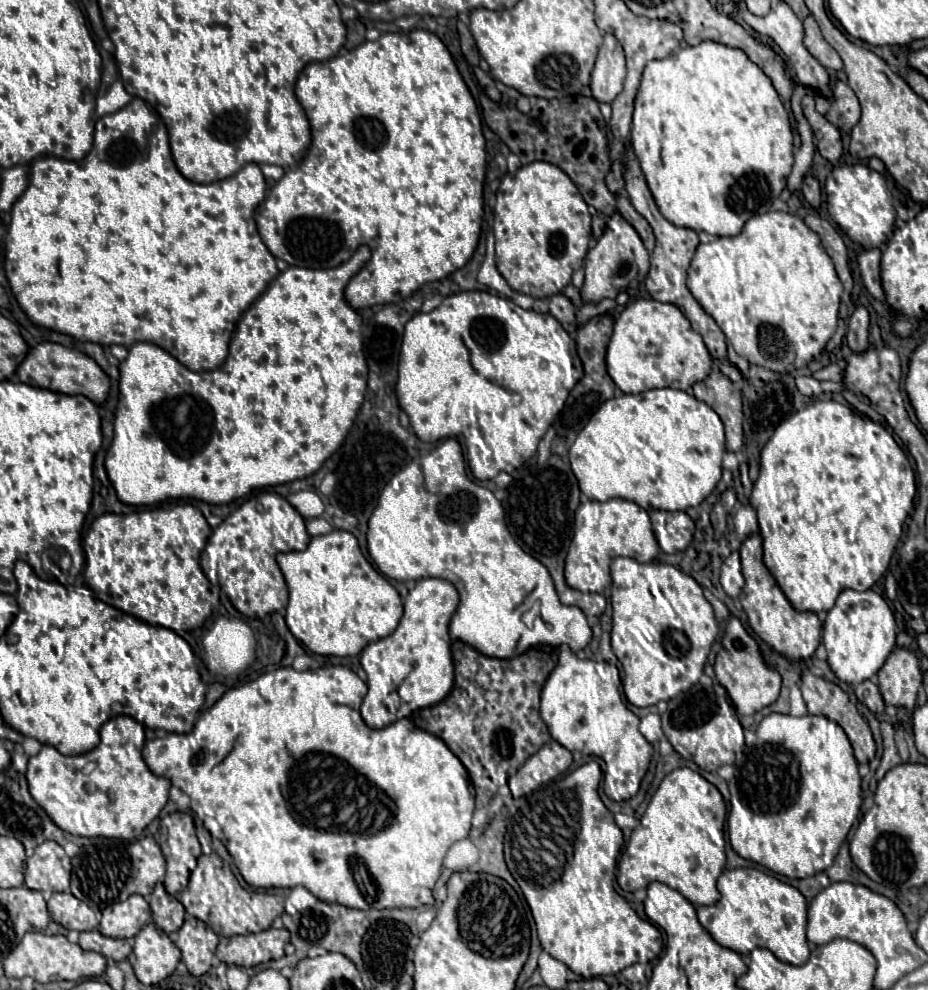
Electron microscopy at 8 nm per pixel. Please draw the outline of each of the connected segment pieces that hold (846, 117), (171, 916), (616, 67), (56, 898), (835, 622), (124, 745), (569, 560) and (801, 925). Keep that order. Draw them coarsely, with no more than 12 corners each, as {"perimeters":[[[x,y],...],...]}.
{"perimeters":[[[835,80],[827,120],[849,134],[857,124],[857,96],[843,80]],[[163,884],[149,896],[155,926],[165,934],[184,923],[185,908]],[[605,34],[591,92],[611,102],[623,88],[625,54]],[[55,892],[49,916],[67,930],[95,930],[95,912],[71,892]],[[843,590],[823,624],[827,662],[847,684],[895,648],[893,612],[873,590]],[[129,716],[101,742],[29,758],[33,800],[65,832],[135,840],[169,800]],[[583,502],[565,558],[579,592],[611,584],[615,556],[651,562],[659,546],[635,502]],[[755,868],[723,870],[697,908],[713,940],[807,962],[807,902]]]}

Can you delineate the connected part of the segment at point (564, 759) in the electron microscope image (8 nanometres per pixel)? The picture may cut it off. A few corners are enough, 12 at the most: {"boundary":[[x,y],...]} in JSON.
{"boundary":[[545,742],[508,780],[514,798],[551,782],[571,766],[567,748]]}

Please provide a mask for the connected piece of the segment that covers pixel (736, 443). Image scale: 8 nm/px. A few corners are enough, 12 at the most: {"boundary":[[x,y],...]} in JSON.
{"boundary":[[713,370],[693,386],[721,416],[726,449],[743,444],[741,392]]}

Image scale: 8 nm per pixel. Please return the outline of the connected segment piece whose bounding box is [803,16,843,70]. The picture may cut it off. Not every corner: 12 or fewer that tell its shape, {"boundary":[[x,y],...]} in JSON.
{"boundary":[[813,16],[803,20],[805,48],[829,70],[841,70],[839,54],[825,42]]}

